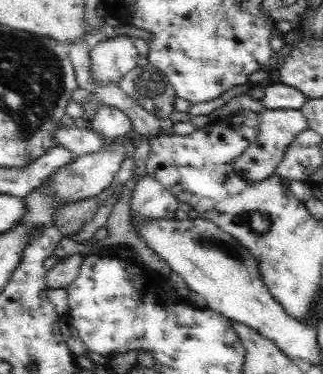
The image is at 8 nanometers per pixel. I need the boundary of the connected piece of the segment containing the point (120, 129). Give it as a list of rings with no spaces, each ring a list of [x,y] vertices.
[[[110,105],[103,106],[92,117],[91,129],[99,132],[104,140],[122,139],[132,135],[132,121],[123,110]]]

